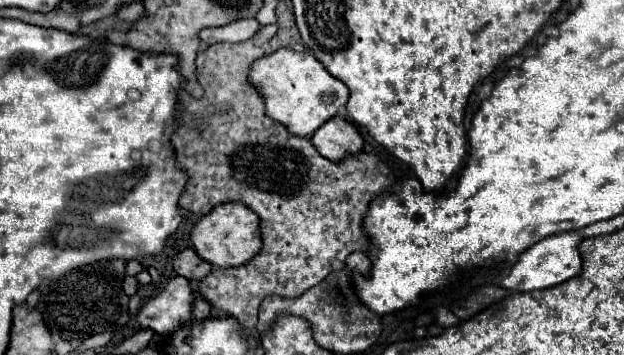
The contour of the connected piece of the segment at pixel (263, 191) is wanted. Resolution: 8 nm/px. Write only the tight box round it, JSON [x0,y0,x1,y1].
[171,25,395,331]

